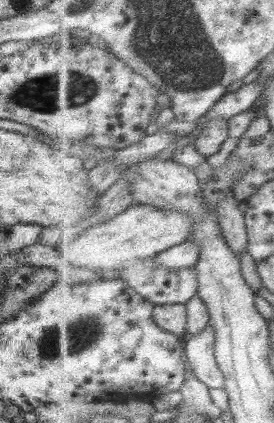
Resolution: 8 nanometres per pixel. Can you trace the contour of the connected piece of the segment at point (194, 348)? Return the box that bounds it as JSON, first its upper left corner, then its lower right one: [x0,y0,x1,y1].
[187,322,226,389]

